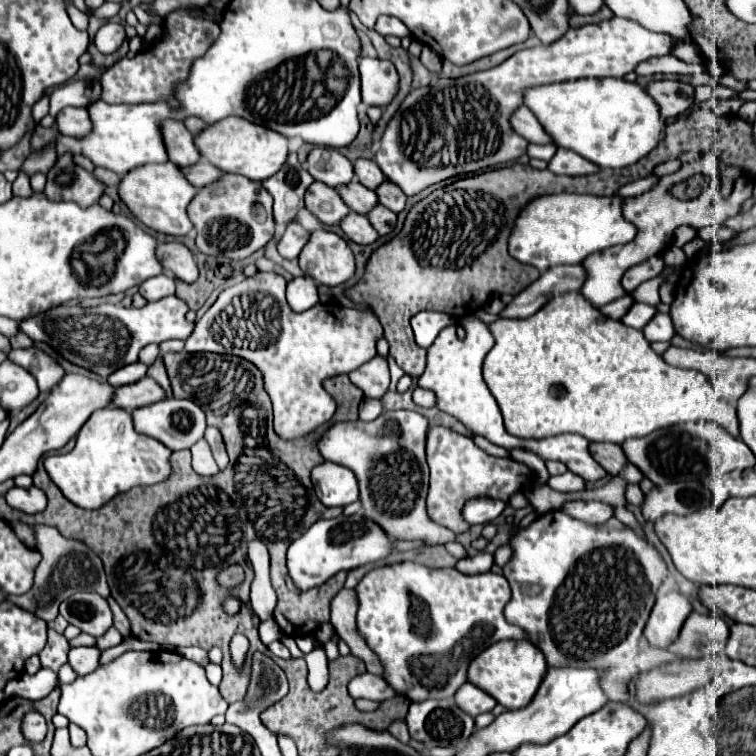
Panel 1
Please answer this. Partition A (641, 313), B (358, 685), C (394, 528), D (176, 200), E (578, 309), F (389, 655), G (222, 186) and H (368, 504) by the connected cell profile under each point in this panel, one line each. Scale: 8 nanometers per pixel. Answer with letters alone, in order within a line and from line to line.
A
B
C H
D
E
F
G

